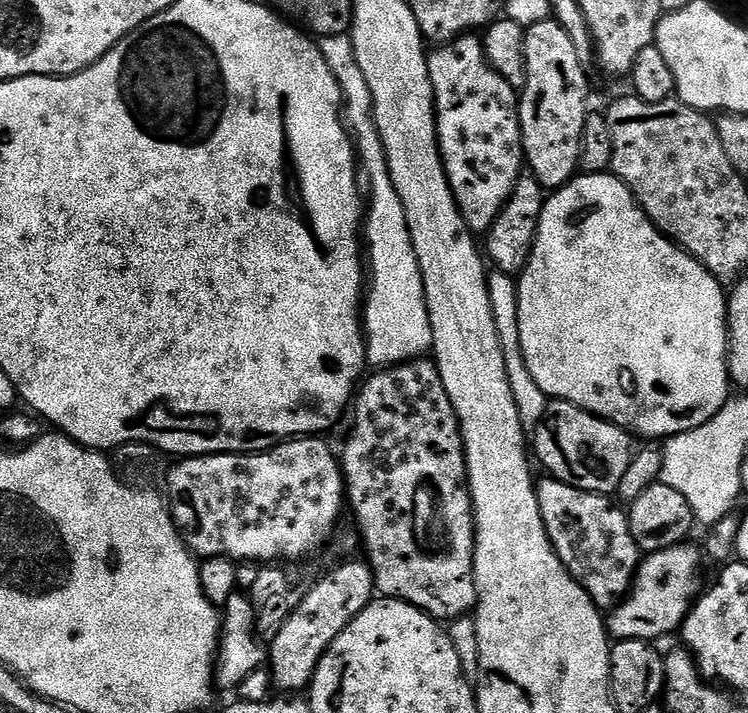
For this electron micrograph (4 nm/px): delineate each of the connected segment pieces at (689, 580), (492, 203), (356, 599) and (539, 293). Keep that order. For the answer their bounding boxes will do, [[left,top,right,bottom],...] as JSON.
[[606,542,702,641],[428,34,526,234],[270,559,376,694],[516,172,730,442]]

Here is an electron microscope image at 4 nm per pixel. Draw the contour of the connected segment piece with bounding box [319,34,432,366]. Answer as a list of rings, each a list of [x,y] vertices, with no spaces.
[[[351,35],[323,37],[319,46],[334,78],[340,83],[340,93],[344,96],[346,105],[342,116],[349,133],[354,137],[358,164],[362,169],[367,191],[368,188],[372,191],[372,197],[367,197],[366,200],[366,219],[362,224],[366,264],[370,269],[366,303],[362,308],[366,360],[369,365],[376,364],[372,366],[407,364],[410,360],[423,357],[431,349],[432,327],[426,310],[418,258],[414,254],[410,230],[406,226],[406,210],[402,210],[402,198],[398,198],[398,190],[394,190],[394,182],[390,182],[382,138],[376,129],[376,120],[372,117],[372,95],[370,88],[366,86],[366,77],[358,66],[358,58],[354,58]]]

